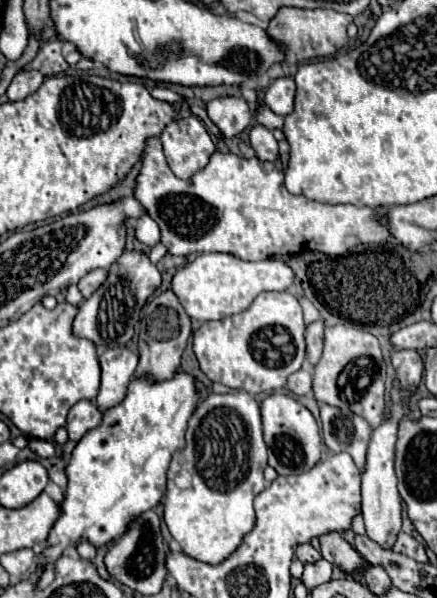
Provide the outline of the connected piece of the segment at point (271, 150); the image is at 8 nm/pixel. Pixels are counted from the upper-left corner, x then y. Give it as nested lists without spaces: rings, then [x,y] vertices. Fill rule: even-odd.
[[[255,124],[249,132],[249,140],[251,140],[251,148],[255,150],[257,158],[259,160],[265,160],[265,162],[273,162],[277,158],[277,140],[273,138],[271,130],[267,130],[265,126],[259,126]]]

